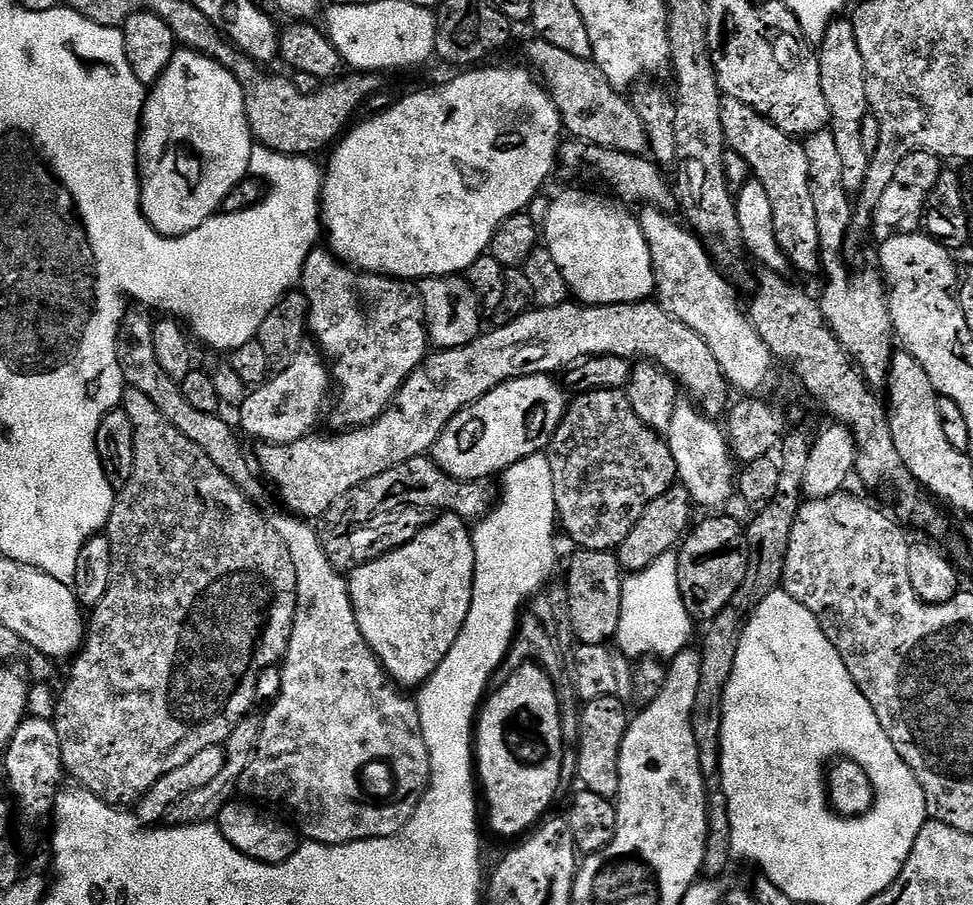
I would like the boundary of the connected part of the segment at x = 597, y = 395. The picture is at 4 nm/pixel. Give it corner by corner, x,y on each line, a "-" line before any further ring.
599,388
593,392
582,392
567,405
564,417
549,442
546,455
550,470
554,473
554,502
559,527
576,543
577,549
610,552
626,542
626,534
634,530
634,522
658,494
677,483
674,454
668,448
667,439
656,432
630,406
627,391
618,388

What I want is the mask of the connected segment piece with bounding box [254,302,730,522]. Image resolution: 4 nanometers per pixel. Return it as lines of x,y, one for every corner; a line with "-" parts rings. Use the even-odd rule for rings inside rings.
569,302
562,306
554,306
553,308
538,308
533,307
531,310
524,312
521,316
515,316
513,320
501,323
501,328
496,328
493,332
485,331
483,334
477,336
474,342
470,342
466,346
458,346
457,348
445,348
443,350
433,351
431,354
424,357
424,361
415,368
412,373
406,378
406,382
398,390
398,394
393,398
391,404
384,413
381,414
374,422
370,422
361,428
350,428
347,430
337,431
336,436
316,436
317,434
309,434
302,437
298,442
290,442
289,444
266,444
261,443
260,448
254,452
254,460
258,465
259,471
262,473
263,479
276,487
276,492
280,495
280,500
285,509
291,515
298,516
302,520
309,522
319,521
322,514
326,514
326,510
330,510
330,506
334,506
334,502
338,502
338,498
342,498
342,494
346,494
350,490
354,490
354,486
358,486
362,482
366,482
370,478
378,478
378,474
386,474
386,470
390,470
394,466
402,466
402,462
410,462
410,458
418,458
419,456
427,456
431,453
432,447
438,442
438,438
442,434
442,430
446,430
446,426
451,422
463,408
468,408
474,402
478,402
486,394
490,394
490,390
494,390
499,384
505,384
511,380
518,378
526,378
527,376
546,376
549,374
560,374
572,367
573,364
580,363
581,360
589,359
593,356
621,356
622,359
629,362
635,361
637,358
652,360
655,364
664,368
676,379
676,383
680,385
685,393
688,392
691,399
694,401
696,408
707,417
720,418
727,413
730,407
730,399
728,400
728,392
730,393
730,385
722,366
718,362
718,358
714,358
714,353
710,351
710,346
706,346
706,342
694,330
690,330
690,326
686,326
682,322
678,322
678,318
674,318
665,308
660,307
656,302
637,302
634,304
581,304
579,302

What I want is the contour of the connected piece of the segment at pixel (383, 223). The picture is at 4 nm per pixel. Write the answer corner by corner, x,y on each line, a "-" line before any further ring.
476,66
471,70
464,70
461,76
456,76
453,80
448,80
445,84
440,84
437,88
424,88
421,92
412,92
409,96
404,96
400,101
389,103
388,107
372,114
369,120
364,120
360,125
349,127
347,131
341,135
338,143
331,149
332,157
328,160
328,168
323,169
324,173
324,189
320,191
320,219
322,221
323,231
328,236
327,247
330,249
333,256
338,260
343,260
345,264
362,272
374,272
377,276
390,276
398,280
406,280
409,282
419,282
425,280
427,276
454,276
457,274
467,273
470,262
474,262
479,256
485,255
489,251
494,234
498,230
498,226
502,222
506,222
506,218
510,218
514,214
525,211
531,205
535,196
541,195
544,183
548,180
548,175
551,174
552,168
557,167
558,153
562,143
562,125
560,123
560,115
554,106
554,102
550,98
548,89
543,83
527,67
524,68
484,68
488,66

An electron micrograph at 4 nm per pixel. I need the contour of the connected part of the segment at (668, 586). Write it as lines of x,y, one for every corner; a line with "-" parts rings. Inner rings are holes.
673,550
662,554
662,558
654,558
654,562
650,562
650,566
646,566
641,572
625,575
622,586
622,618
618,618
614,644
631,658
671,658
693,643
694,621
678,590
679,557
679,551

